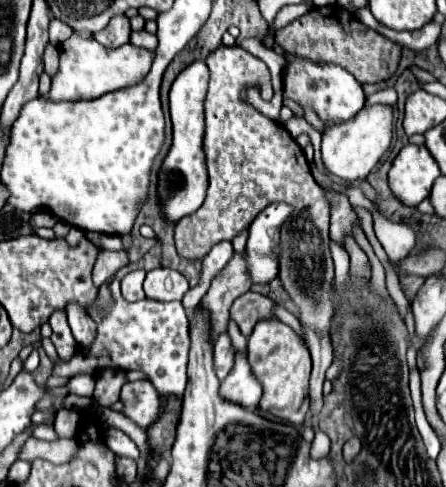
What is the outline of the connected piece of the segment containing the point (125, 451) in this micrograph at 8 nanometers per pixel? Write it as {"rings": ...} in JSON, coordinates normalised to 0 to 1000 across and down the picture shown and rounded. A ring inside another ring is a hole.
{"rings":[[[247,883],[242,895],[233,899],[233,908],[265,936],[287,936],[287,940],[300,940],[300,945],[314,936],[314,924],[305,920],[300,903],[269,883]]]}

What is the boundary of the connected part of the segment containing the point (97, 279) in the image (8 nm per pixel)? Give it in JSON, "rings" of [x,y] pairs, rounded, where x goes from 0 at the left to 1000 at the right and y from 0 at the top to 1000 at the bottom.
{"rings":[[[224,513],[220,534],[211,542],[211,583],[224,587],[233,575],[242,575],[260,554],[287,542],[287,522],[283,517],[247,517],[247,513]]]}

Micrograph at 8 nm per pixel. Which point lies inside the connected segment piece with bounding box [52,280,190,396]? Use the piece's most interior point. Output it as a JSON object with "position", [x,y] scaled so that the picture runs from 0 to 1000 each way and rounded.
{"position":[341,690]}

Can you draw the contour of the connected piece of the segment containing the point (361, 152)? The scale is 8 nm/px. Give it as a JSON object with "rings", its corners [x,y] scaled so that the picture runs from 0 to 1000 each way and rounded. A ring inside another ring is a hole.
{"rings":[[[816,218],[789,246],[744,259],[722,275],[722,333],[735,353],[767,370],[821,366],[879,292],[879,218]]]}

